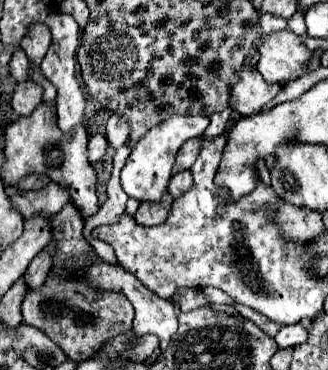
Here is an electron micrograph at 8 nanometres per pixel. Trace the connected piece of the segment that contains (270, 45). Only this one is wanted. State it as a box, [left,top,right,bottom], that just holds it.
[256,30,312,84]

